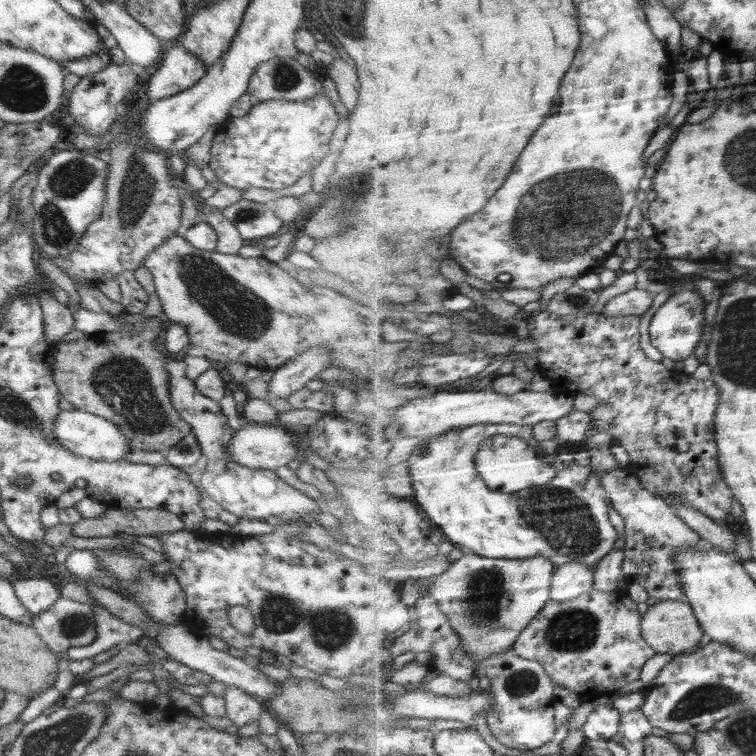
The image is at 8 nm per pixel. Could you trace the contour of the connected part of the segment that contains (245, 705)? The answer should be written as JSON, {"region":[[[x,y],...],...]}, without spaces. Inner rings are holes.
{"region":[[[226,687],[225,700],[226,717],[233,724],[242,728],[252,721],[257,721],[265,705],[258,703],[252,695],[238,687]]]}

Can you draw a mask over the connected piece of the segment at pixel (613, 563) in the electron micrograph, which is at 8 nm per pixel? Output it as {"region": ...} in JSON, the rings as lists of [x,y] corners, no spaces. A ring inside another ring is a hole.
{"region":[[[614,549],[614,552],[608,554],[599,562],[595,568],[596,584],[594,584],[594,589],[602,590],[603,592],[616,592],[622,588],[625,556],[625,549]]]}

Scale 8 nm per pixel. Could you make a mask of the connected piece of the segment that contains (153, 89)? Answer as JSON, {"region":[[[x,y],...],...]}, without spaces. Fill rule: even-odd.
{"region":[[[186,47],[168,48],[158,63],[158,70],[148,74],[150,80],[146,80],[143,87],[148,98],[155,101],[189,89],[206,71],[204,61],[186,50]]]}

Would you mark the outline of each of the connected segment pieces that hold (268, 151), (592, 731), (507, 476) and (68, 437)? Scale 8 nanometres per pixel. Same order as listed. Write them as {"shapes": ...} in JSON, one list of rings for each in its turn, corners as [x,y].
{"shapes":[[[[322,88],[320,94],[302,101],[254,101],[252,109],[243,117],[229,116],[212,139],[210,147],[209,168],[218,175],[218,181],[243,191],[247,188],[266,188],[280,190],[292,186],[296,180],[306,176],[320,164],[320,160],[328,154],[330,138],[338,128],[338,114],[334,110],[330,98]]],[[[600,705],[588,718],[583,726],[587,738],[607,740],[620,732],[623,714],[613,705]]],[[[510,435],[488,438],[477,455],[476,465],[480,477],[486,478],[486,483],[492,490],[505,493],[520,492],[532,486],[544,486],[558,476],[558,470],[544,462],[536,446],[531,446],[521,437]]],[[[60,410],[60,414],[56,416],[56,422],[54,422],[54,433],[56,433],[57,442],[65,450],[70,450],[73,454],[90,458],[96,462],[122,461],[123,458],[126,458],[126,454],[131,453],[129,438],[122,434],[122,430],[116,426],[116,423],[86,411]]]]}

